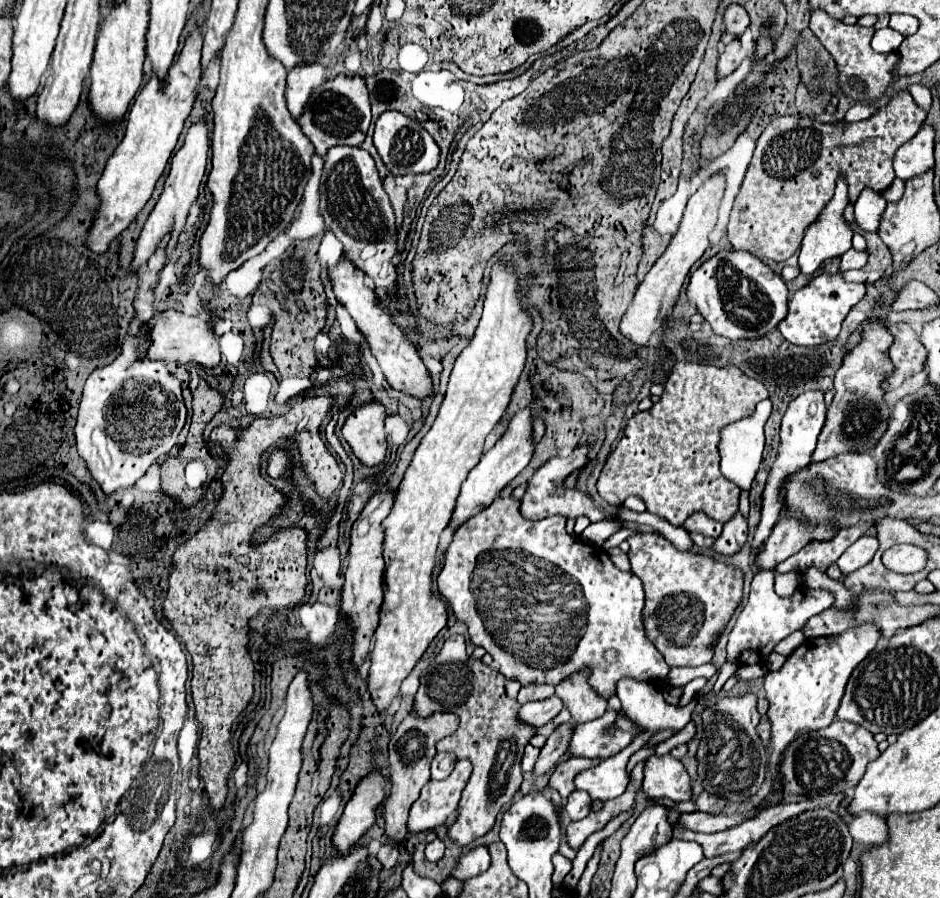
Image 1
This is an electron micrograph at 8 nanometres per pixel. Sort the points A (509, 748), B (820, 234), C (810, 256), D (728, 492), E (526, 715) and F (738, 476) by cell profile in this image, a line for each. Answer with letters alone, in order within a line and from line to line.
A
B C
D
E
F

